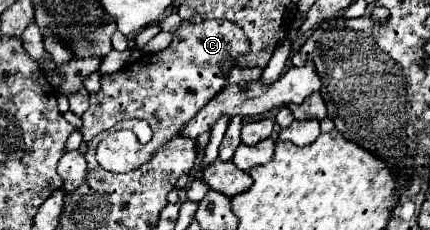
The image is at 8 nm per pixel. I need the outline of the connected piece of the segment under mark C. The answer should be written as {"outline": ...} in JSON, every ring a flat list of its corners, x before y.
{"outline":[[183,20,173,32,173,42,169,48,155,54,141,54,121,70,101,78,99,92,91,94,91,104,81,116,83,124,79,132,83,134,83,142,91,142,97,134,115,126,115,122,127,118,147,120,153,128,153,138,147,144,139,144,139,154,131,154,131,160,127,160,119,172,131,172,143,166,159,146,179,136,179,128,221,92,235,58,245,52,247,38,243,38,243,32,233,22]]}

